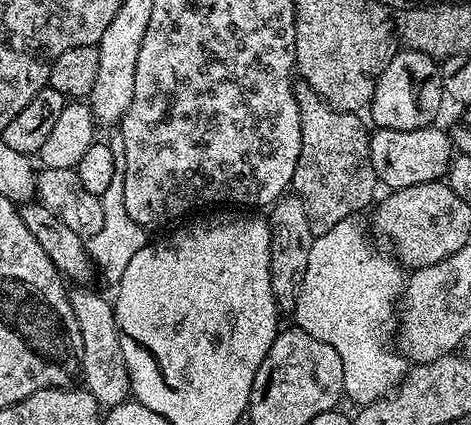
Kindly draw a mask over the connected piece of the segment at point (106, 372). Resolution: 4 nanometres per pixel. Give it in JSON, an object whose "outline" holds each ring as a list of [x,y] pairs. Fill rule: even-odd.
{"outline":[[[77,287],[69,293],[71,311],[75,313],[75,323],[79,323],[79,331],[83,335],[81,348],[81,372],[84,388],[103,407],[121,405],[130,400],[129,372],[123,363],[123,353],[119,347],[119,331],[117,320],[113,314],[113,301],[110,298],[100,297],[89,287]]]}

